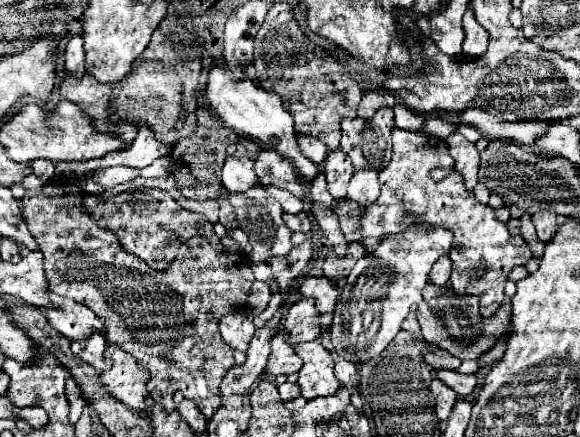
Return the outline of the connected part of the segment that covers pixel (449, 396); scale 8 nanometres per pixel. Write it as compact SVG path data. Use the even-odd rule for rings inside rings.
M433 379L433 383L431 383L429 389L435 395L435 415L441 421L445 421L449 417L451 409L453 409L453 403L457 399L457 393L451 387L443 385L443 381L439 381L439 379Z

